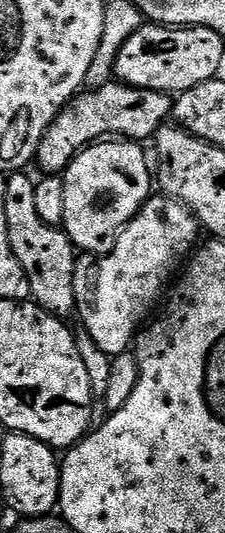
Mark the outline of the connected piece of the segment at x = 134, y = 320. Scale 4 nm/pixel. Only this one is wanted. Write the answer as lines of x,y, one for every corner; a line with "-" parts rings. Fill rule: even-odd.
153,195
137,212
135,219
121,230
110,253
98,257
78,256
73,276
77,304
75,313
81,316
90,339
97,344
99,352
106,353
106,358
130,352
143,322
162,300
170,284
169,276
173,272
176,274
194,252
198,244
197,233
197,218
180,201

